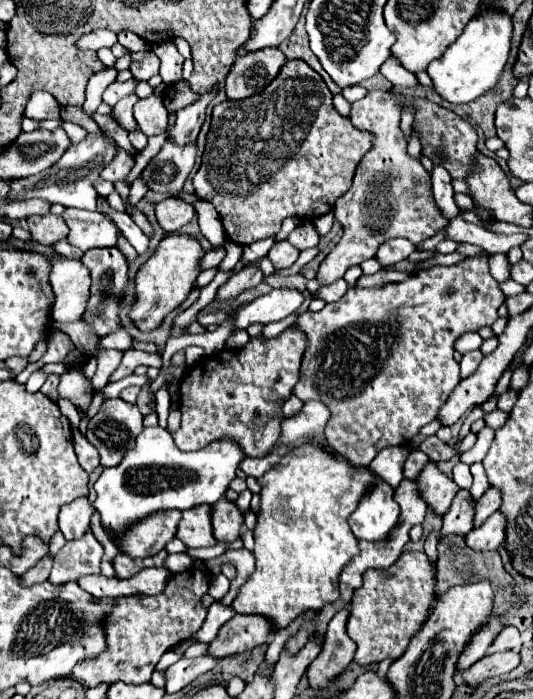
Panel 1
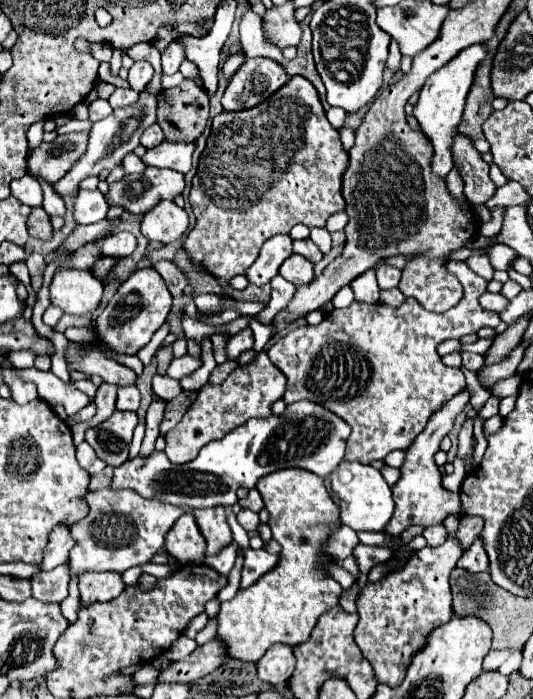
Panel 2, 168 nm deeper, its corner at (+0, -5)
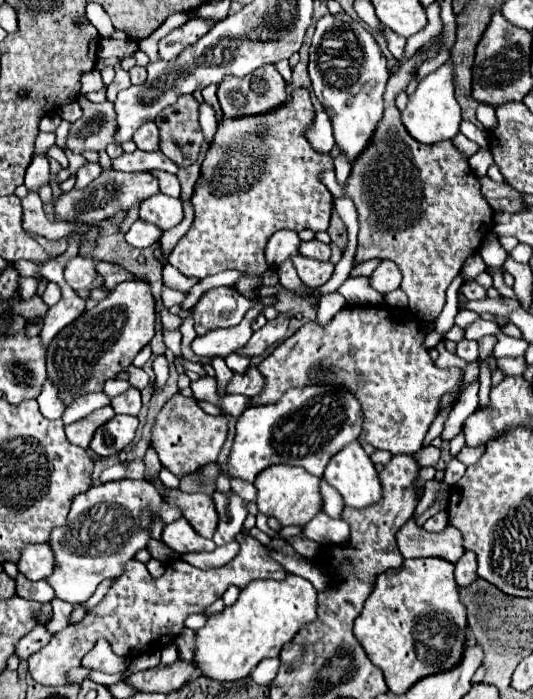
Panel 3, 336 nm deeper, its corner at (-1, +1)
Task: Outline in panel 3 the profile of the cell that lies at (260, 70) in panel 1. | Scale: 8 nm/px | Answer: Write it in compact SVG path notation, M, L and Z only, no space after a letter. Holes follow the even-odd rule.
M274 64L260 66L244 78L226 76L218 86L218 102L224 116L250 116L258 112L268 112L270 108L276 108L278 104L284 104L286 100L288 100L288 86Z

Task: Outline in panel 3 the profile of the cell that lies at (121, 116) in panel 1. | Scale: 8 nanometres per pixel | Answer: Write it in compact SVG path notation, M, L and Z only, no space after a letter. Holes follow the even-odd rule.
M116 66L116 78L114 78L114 82L108 86L108 90L106 90L108 102L114 102L114 100L116 100L116 94L118 94L120 90L126 90L128 86L130 86L130 76L128 76L128 72L124 72L120 66Z

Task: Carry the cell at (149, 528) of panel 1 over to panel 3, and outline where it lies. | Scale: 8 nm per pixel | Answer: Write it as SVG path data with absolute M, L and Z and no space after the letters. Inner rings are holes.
M126 478L98 486L94 484L86 492L78 494L72 502L66 526L56 528L48 540L56 554L56 566L52 576L46 580L50 580L56 598L70 604L82 604L94 594L96 586L104 578L118 578L124 572L124 564L132 560L138 550L148 546L150 530L158 516L166 526L182 514L172 504L166 504L158 490L146 480ZM146 508L150 512L150 524L142 528L140 514Z

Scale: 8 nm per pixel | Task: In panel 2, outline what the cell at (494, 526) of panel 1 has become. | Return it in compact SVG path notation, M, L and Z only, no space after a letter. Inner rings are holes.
M475 540L475 542L471 544L471 548L459 558L457 568L467 570L467 572L471 572L471 574L485 572L485 570L489 568L489 560L487 560L487 554L485 554L485 550L483 550L481 540Z

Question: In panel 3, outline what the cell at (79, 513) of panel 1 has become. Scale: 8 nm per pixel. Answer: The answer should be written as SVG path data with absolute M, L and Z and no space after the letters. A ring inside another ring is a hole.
M48 542L44 544L32 544L22 552L18 570L28 576L30 580L44 580L54 570L54 552Z

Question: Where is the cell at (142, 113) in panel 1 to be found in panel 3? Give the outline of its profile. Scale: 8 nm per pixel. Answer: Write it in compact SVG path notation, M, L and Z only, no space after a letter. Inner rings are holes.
M146 122L144 126L138 128L138 132L134 134L132 140L136 142L136 146L140 150L146 150L146 152L158 150L158 128L156 128L156 124L154 122Z

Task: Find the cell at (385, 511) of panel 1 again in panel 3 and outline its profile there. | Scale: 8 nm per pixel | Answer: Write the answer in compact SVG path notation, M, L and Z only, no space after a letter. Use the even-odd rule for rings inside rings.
M358 442L342 448L328 462L324 480L340 492L344 506L368 508L382 500L382 484L374 462Z

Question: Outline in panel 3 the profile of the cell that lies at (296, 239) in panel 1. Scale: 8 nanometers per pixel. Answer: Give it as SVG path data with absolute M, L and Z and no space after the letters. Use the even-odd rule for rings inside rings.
M308 240L300 244L300 254L314 258L314 260L328 260L330 258L330 246L322 244L318 240Z

